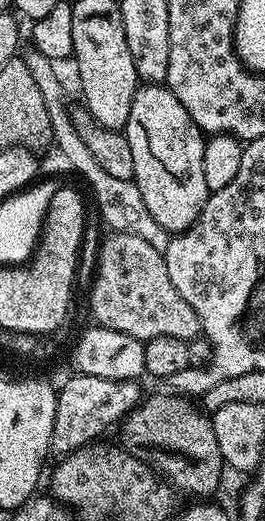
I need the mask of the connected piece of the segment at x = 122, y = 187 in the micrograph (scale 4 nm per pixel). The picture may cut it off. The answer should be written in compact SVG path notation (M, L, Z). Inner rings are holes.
M34 47L25 49L22 50L21 56L25 67L33 71L33 79L37 79L37 88L45 99L47 124L50 132L55 132L55 145L59 148L60 155L91 184L91 193L95 196L92 197L93 203L100 209L102 224L116 233L137 235L137 239L145 239L149 247L157 247L160 251L166 249L169 234L161 227L161 223L157 223L157 219L153 219L153 215L149 215L149 207L145 207L145 199L141 199L141 191L135 186L134 180L126 181L109 175L109 171L105 171L105 167L101 167L101 163L93 159L89 147L85 147L81 135L77 135L77 131L71 125L71 109L63 102L63 85L59 82L58 75L51 73L57 69L56 62L45 59L45 55L41 55L41 51Z

